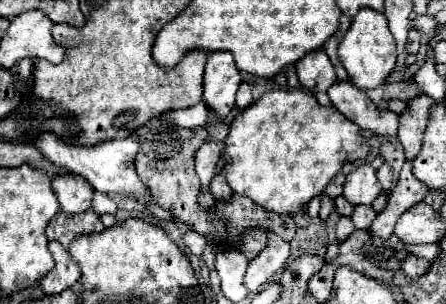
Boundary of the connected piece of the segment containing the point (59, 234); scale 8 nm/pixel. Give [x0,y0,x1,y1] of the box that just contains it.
[45,212,105,248]

